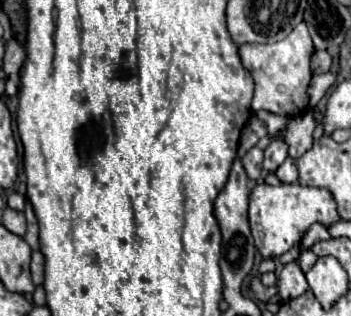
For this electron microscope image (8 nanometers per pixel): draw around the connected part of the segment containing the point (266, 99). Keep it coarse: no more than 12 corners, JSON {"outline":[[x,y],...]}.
{"outline":[[306,23],[272,44],[244,43],[252,109],[308,109],[314,45]]}

